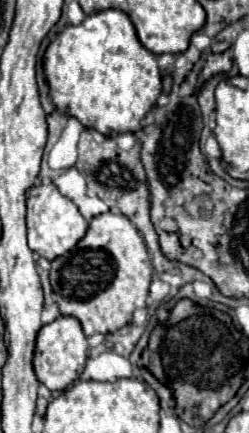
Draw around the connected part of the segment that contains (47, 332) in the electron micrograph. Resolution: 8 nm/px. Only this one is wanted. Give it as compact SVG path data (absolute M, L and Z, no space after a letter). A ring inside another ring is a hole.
M60 316L52 324L42 326L42 330L38 332L36 352L34 352L34 372L36 372L36 378L46 388L50 388L50 390L68 388L74 380L80 378L86 358L88 358L88 342L86 342L86 334L76 318Z

